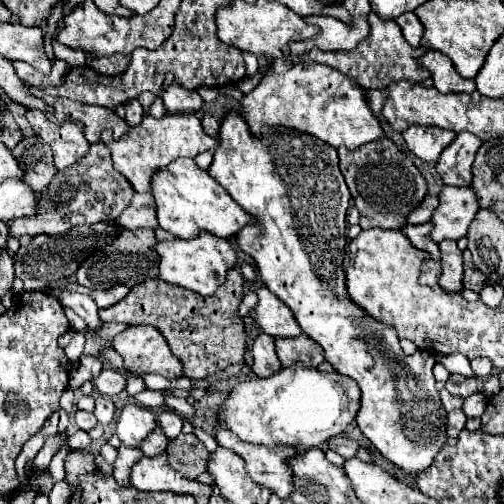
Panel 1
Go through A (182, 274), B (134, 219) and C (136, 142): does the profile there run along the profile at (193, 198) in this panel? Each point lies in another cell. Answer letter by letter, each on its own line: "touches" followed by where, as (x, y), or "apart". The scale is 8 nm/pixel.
A: touches (206, 232)
B: touches (155, 208)
C: touches (166, 166)

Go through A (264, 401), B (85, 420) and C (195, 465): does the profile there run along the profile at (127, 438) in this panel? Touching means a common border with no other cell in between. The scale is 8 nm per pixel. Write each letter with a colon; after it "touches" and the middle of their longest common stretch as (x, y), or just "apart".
A: apart
B: apart
C: apart

